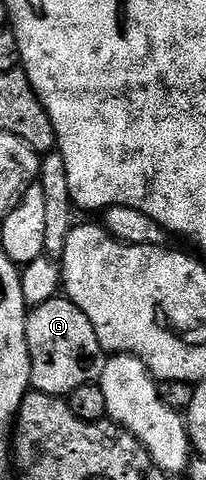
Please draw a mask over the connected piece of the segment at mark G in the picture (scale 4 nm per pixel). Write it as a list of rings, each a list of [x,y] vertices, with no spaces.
[[[55,297],[33,308],[26,317],[26,340],[30,354],[30,385],[33,390],[66,397],[71,391],[101,380],[104,352],[96,337],[96,329],[92,329],[92,321],[88,321],[88,317],[84,317],[82,310],[70,299]]]

